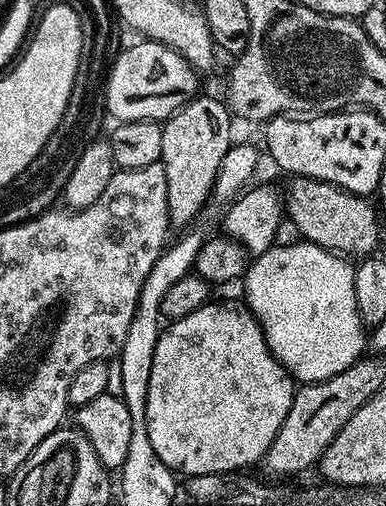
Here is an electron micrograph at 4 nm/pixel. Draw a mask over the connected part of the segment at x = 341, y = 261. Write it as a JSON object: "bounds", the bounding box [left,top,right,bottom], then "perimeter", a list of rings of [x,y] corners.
{"bounds":[241,240,369,383],"perimeter":[[[306,240],[291,242],[288,246],[276,244],[264,254],[258,255],[248,265],[241,287],[247,293],[245,304],[261,324],[265,340],[273,356],[291,373],[296,383],[324,382],[337,372],[345,372],[364,357],[369,334],[357,304],[357,292],[353,292],[355,266],[344,255],[321,248]]]}

